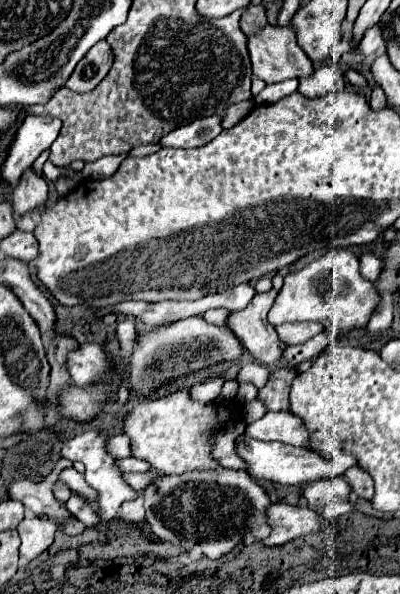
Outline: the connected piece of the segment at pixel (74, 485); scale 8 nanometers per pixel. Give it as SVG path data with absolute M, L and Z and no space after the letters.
M73 468L63 470L61 476L59 476L59 480L65 482L73 492L83 492L89 500L95 500L95 492L91 492L91 490L87 488L87 482L85 482L83 474L79 474L77 470L73 470Z

